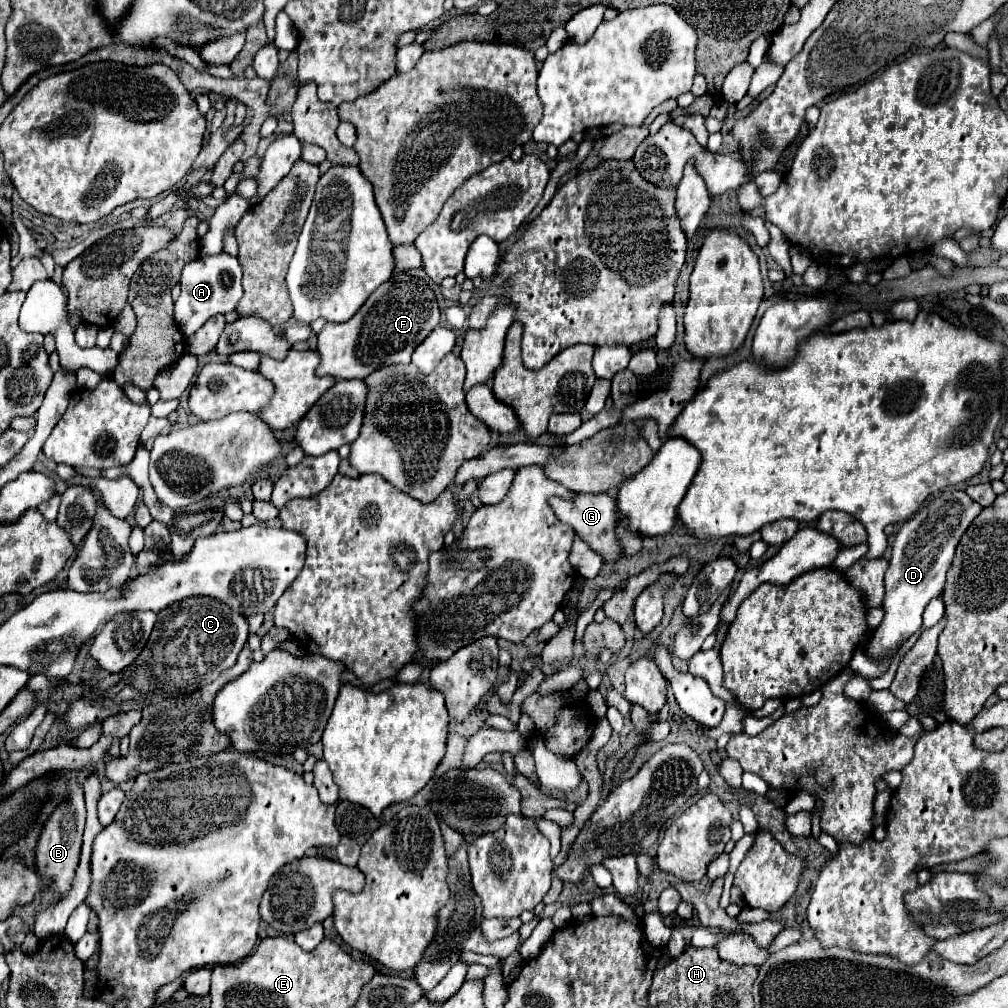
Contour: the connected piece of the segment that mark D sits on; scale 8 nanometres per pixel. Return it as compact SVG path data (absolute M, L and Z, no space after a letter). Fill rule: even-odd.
M945 490L901 526L893 542L893 556L887 570L887 602L883 602L885 618L871 636L871 644L865 652L867 656L879 658L921 630L923 610L931 600L941 596L959 538L967 532L979 512L981 506L967 498L965 490Z

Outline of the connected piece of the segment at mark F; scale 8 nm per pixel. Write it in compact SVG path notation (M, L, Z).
M395 274L367 298L351 320L343 324L325 324L317 340L317 352L321 354L317 374L351 380L367 378L371 372L389 364L409 364L413 350L437 326L439 306L429 284L411 274Z

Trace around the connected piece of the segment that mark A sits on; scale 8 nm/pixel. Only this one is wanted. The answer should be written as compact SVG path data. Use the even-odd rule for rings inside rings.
M219 254L215 258L199 256L195 262L189 262L183 268L181 276L181 296L175 302L175 322L185 336L195 334L211 316L227 314L235 310L243 296L241 290L241 264L231 254Z

